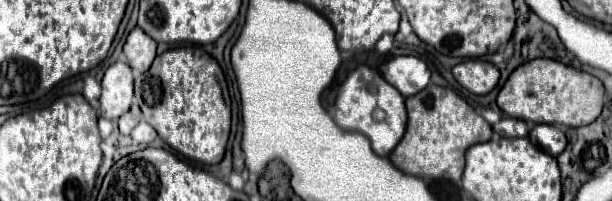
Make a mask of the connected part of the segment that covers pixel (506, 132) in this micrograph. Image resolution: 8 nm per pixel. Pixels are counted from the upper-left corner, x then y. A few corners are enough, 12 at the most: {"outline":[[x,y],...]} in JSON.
{"outline":[[503,117],[493,125],[497,137],[527,137],[529,127],[521,119]]}

